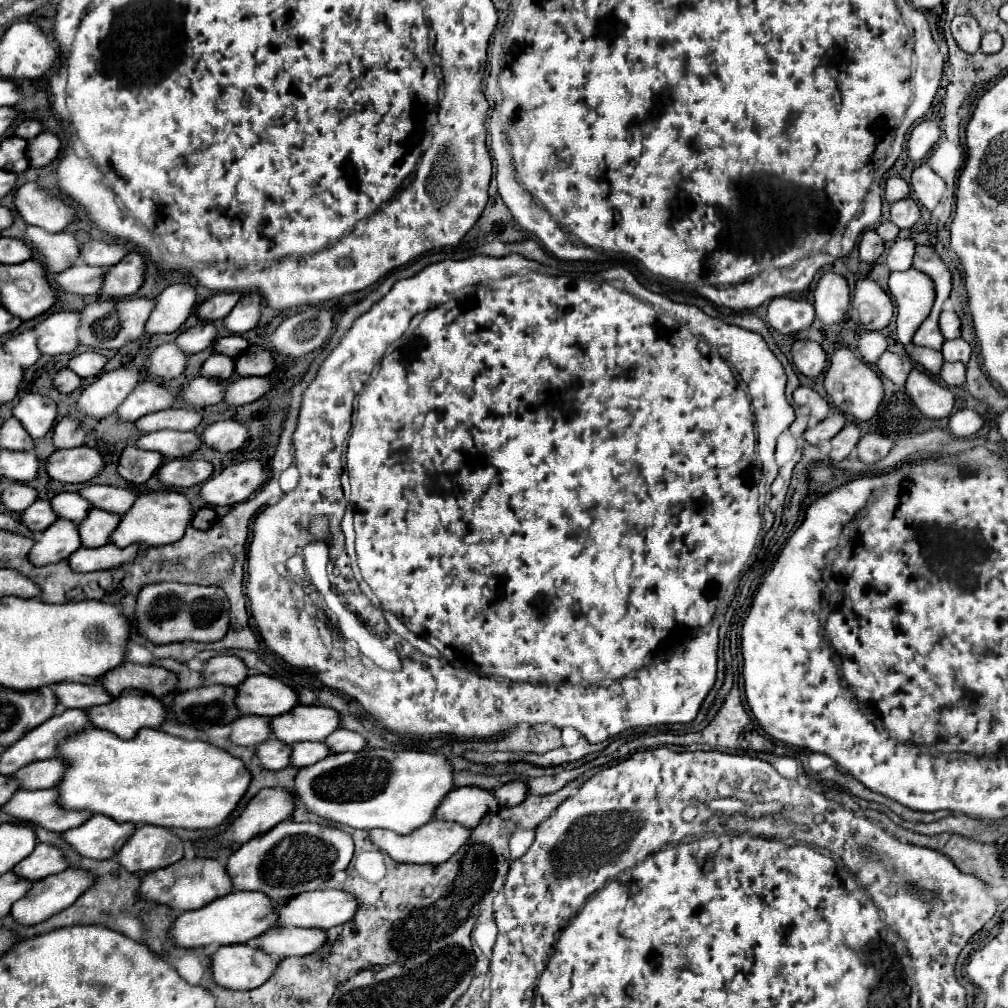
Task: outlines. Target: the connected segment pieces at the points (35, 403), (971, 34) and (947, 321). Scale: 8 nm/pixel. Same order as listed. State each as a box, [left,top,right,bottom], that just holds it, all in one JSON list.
[[14,394,56,440],[950,16,982,54],[940,310,960,340]]

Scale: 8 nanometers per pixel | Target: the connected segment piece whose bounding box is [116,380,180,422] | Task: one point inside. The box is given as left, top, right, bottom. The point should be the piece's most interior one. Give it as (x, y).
(148, 396)

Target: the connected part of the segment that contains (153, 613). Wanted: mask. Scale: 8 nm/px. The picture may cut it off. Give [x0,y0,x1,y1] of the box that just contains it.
[136,582,230,644]

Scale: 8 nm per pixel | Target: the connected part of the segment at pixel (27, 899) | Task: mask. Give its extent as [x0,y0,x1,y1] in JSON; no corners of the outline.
[12,868,92,924]

